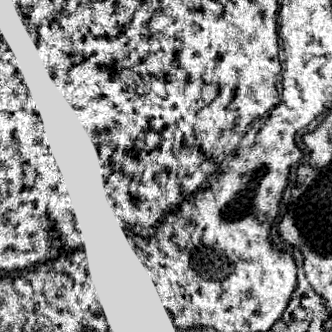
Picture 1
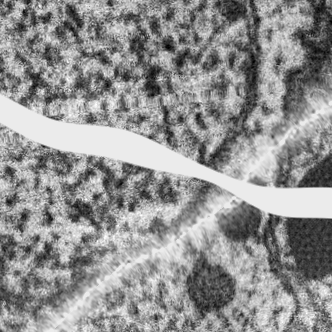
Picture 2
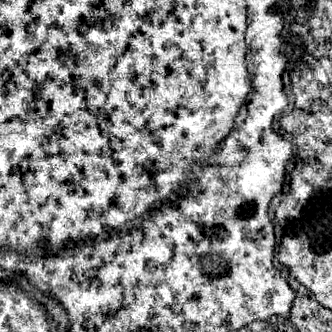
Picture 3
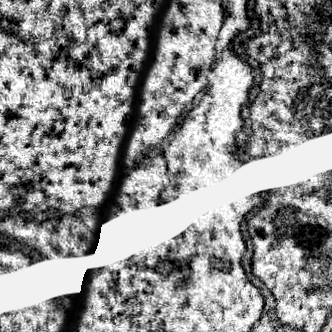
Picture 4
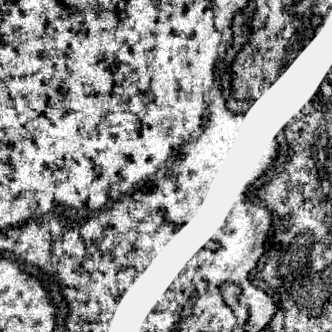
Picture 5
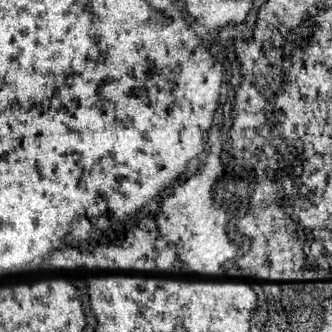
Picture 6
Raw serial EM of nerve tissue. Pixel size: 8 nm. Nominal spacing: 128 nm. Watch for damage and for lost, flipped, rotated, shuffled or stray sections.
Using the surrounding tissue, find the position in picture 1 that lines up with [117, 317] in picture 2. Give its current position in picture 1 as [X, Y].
[74, 310]

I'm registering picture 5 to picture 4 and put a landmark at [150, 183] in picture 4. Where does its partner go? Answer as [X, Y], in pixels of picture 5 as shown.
[162, 212]

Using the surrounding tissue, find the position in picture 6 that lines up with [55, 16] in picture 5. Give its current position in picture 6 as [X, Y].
[61, 56]

